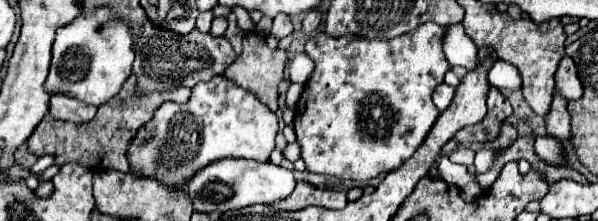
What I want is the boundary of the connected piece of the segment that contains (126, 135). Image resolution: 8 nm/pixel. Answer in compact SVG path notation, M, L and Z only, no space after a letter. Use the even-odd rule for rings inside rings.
M131 75L127 79L127 83L123 85L123 89L109 99L105 105L99 107L95 119L87 121L87 123L69 123L69 121L55 121L51 117L45 117L37 129L33 131L33 135L29 137L29 149L33 153L41 155L55 155L57 165L63 163L81 163L83 167L89 167L93 171L101 171L101 169L117 169L117 171L129 171L129 163L125 159L127 155L127 145L129 141L135 137L137 129L143 127L151 117L153 111L163 103L163 101L177 101L177 103L187 103L191 91L181 87L169 93L151 93L151 95L143 95L141 99L135 97L135 77Z

